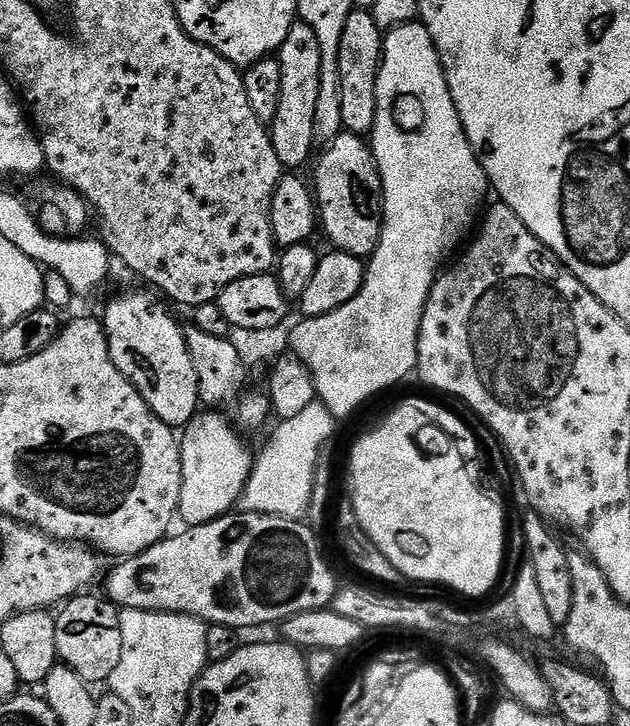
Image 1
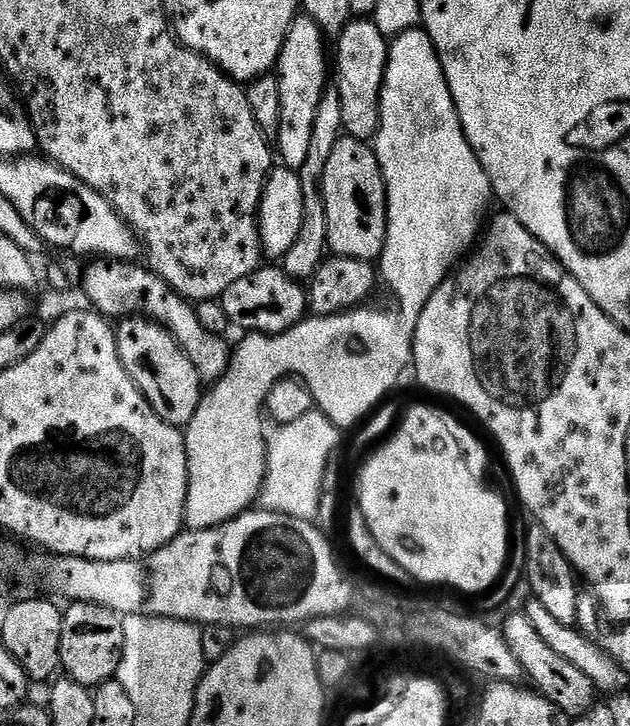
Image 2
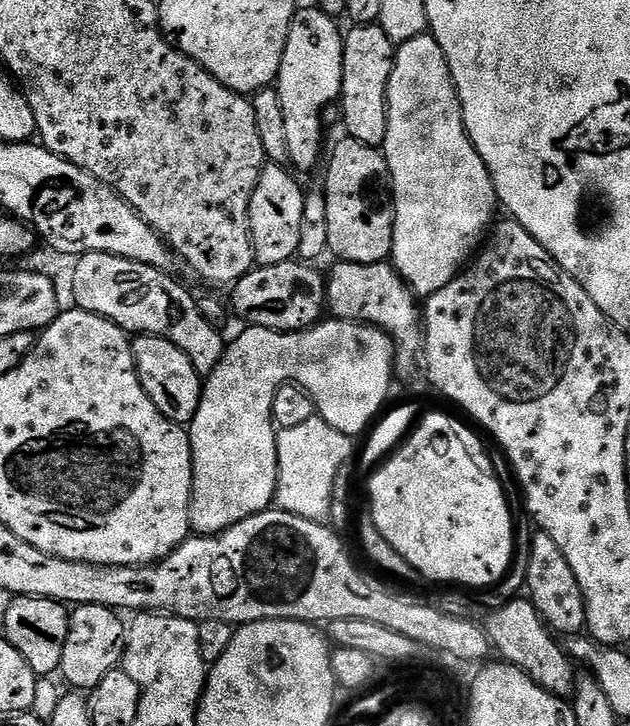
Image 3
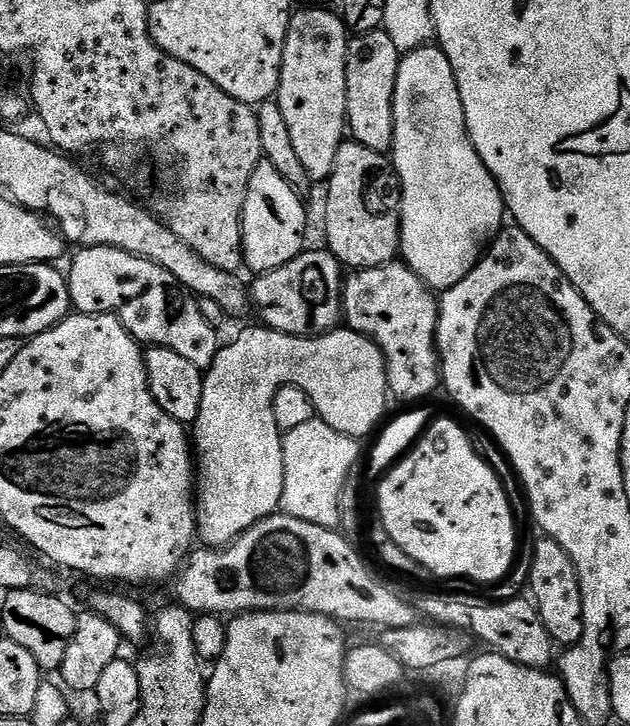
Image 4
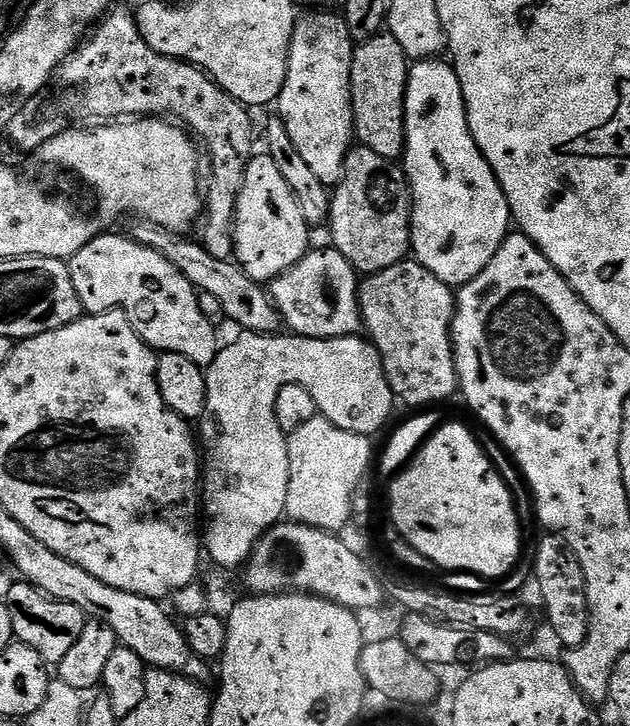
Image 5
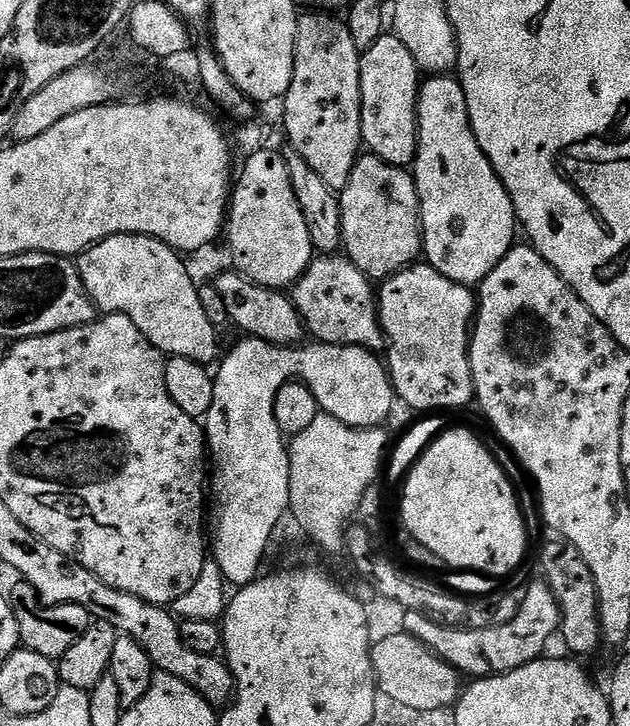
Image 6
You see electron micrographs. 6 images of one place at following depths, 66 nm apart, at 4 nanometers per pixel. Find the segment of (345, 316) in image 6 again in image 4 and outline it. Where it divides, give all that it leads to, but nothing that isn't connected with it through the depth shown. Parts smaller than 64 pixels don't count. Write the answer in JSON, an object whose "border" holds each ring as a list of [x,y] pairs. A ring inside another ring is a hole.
{"border":[[[305,250],[296,256],[286,266],[278,266],[278,270],[261,272],[251,281],[251,303],[254,312],[260,315],[261,325],[273,328],[275,332],[290,334],[291,336],[314,336],[321,332],[333,331],[341,323],[344,315],[344,282],[345,269],[340,259],[327,250],[311,252]]]}

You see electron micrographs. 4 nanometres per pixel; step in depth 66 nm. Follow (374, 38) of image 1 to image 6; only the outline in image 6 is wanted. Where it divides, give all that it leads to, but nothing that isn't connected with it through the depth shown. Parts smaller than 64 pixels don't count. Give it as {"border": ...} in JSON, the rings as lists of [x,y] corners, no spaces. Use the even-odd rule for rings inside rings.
{"border":[[[385,34],[374,42],[360,58],[360,117],[362,118],[362,134],[360,139],[363,147],[371,155],[382,162],[393,164],[396,168],[407,169],[416,158],[416,103],[420,97],[422,73],[414,62],[414,56],[394,34]]]}

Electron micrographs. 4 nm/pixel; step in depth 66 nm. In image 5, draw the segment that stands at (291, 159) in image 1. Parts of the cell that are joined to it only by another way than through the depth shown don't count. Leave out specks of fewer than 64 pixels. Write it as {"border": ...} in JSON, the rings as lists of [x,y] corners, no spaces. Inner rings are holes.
{"border":[[[308,10],[297,19],[290,38],[290,58],[286,82],[280,91],[278,118],[290,133],[298,154],[324,184],[335,186],[344,176],[344,163],[354,147],[354,110],[352,109],[352,53],[354,41],[343,15],[332,10]]]}

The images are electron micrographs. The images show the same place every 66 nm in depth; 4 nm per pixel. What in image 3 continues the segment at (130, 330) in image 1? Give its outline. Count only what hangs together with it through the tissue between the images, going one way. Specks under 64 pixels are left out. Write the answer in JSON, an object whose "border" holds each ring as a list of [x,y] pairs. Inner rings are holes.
{"border":[[[143,334],[137,335],[132,340],[132,353],[136,363],[136,373],[150,402],[154,402],[154,406],[158,406],[158,410],[176,424],[185,426],[191,424],[198,410],[202,378],[194,370],[190,358],[186,358],[186,354],[178,350],[178,346],[174,346],[161,336]]]}

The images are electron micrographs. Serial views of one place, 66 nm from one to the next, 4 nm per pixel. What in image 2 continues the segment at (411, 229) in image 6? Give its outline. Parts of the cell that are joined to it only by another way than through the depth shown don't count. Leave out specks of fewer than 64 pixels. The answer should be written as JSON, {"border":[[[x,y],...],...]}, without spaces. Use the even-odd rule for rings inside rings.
{"border":[[[344,134],[330,153],[324,175],[324,205],[328,223],[328,247],[337,256],[379,261],[386,246],[388,229],[388,191],[384,175],[371,143]]]}

